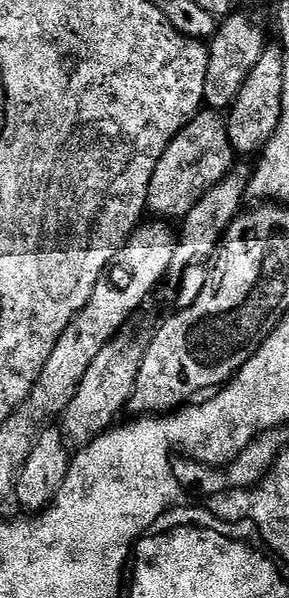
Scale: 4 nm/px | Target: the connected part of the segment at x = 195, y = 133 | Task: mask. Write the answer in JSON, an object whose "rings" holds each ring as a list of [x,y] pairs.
{"rings":[[[212,109],[201,110],[200,114],[176,136],[168,149],[150,185],[148,207],[156,210],[160,217],[178,215],[185,217],[208,191],[214,189],[233,170],[232,162],[238,159],[238,152],[232,148],[228,136],[225,116]]]}

